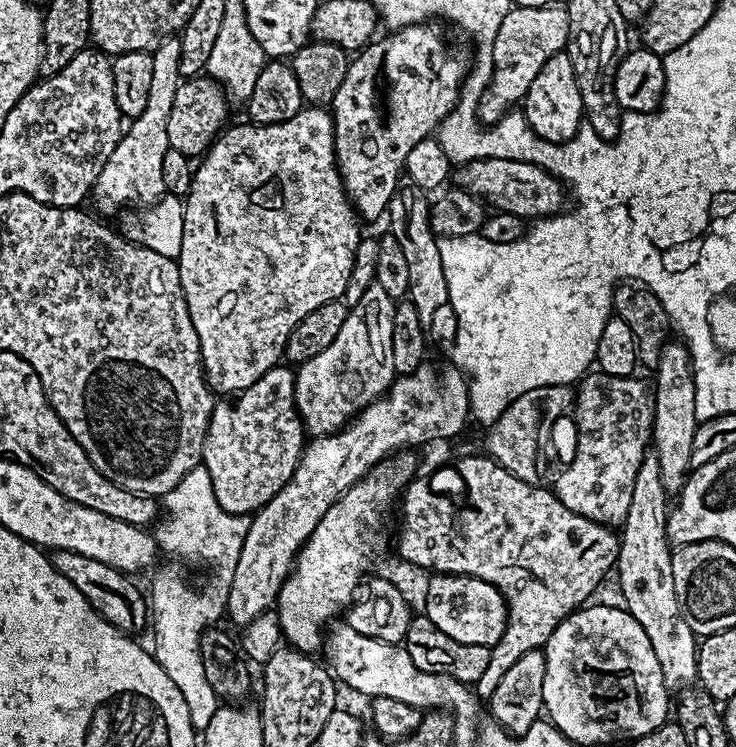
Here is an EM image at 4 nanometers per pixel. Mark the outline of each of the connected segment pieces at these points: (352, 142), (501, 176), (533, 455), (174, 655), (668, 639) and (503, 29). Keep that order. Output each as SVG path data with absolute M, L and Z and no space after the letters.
M436 22L411 24L389 31L389 36L373 39L368 47L361 48L351 57L346 78L342 78L338 94L334 94L330 111L334 122L336 168L344 183L344 191L361 221L376 220L379 216L381 219L387 213L390 198L402 179L406 154L410 154L418 142L429 139L460 101L466 60L450 45L444 44L444 32L439 26Z
M481 155L472 158L469 164L455 169L455 187L477 196L485 205L497 212L518 214L526 222L535 222L546 216L557 215L565 207L566 189L556 176L551 176L546 169L537 164L511 160L510 158L494 158Z
M567 384L542 386L538 390L526 390L518 398L506 406L506 410L496 421L487 425L488 448L487 455L499 462L503 468L510 470L514 478L522 478L522 482L543 485L544 471L548 464L548 439L552 436L552 427L556 419L574 404L574 392Z
M203 466L190 470L190 474L174 486L174 490L166 493L162 498L162 508L166 515L154 528L159 551L205 564L212 568L212 576L216 579L201 592L196 588L187 588L180 580L160 580L152 596L150 592L150 632L152 628L156 635L156 661L162 670L166 670L170 682L174 682L174 686L182 692L192 725L203 730L210 726L210 718L214 718L218 698L214 690L210 690L210 682L206 682L206 670L202 670L200 636L219 621L216 620L219 616L225 615L228 588L232 584L234 566L238 566L238 554L242 554L249 517L235 516L218 506L218 498L214 498L214 482L210 482L210 474Z
M655 454L645 455L642 466L638 466L638 478L634 478L630 514L626 514L619 533L620 553L614 576L620 579L623 607L638 622L638 626L646 630L646 638L650 638L654 658L658 658L658 666L662 666L662 682L669 693L679 694L697 683L698 637L690 630L674 590L673 549L668 543L667 531L669 511L670 494L662 486L658 458Z
M559 3L533 8L512 7L498 26L498 38L494 38L492 51L492 77L480 95L478 116L481 121L495 122L513 111L530 90L530 82L538 78L538 70L546 66L554 54L565 51L570 38L570 18L567 7Z

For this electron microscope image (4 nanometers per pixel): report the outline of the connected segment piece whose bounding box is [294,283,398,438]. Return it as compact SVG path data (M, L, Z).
M372 284L370 290L366 290L366 294L362 294L362 298L349 307L346 322L342 322L342 330L338 330L338 338L334 338L334 342L330 342L322 354L295 369L296 409L309 437L331 436L333 432L339 432L367 404L373 404L379 396L384 395L396 379L398 373L394 370L394 354L390 350L390 334L394 334L392 315L396 312L396 305L397 301L392 300L382 286Z

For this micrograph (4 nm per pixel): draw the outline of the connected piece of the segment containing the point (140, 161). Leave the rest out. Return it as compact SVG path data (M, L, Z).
M179 39L163 40L152 53L154 71L150 81L150 94L146 96L146 110L138 114L127 125L121 135L118 146L114 146L114 154L102 166L102 174L96 179L95 195L100 195L108 204L116 208L124 208L127 204L147 206L155 204L165 195L162 182L162 158L166 158L168 134L166 124L170 122L170 110L174 107L174 96L178 94L178 86L182 83L180 75L180 59L182 46Z

